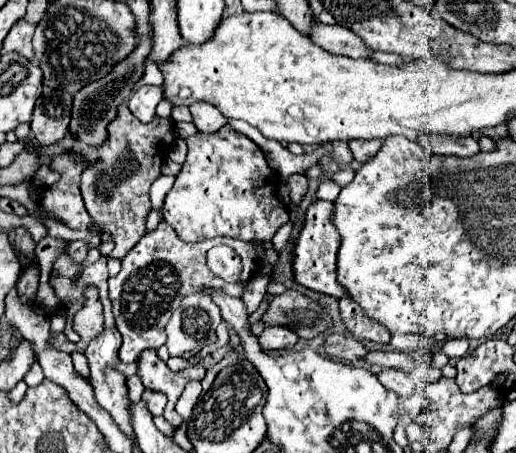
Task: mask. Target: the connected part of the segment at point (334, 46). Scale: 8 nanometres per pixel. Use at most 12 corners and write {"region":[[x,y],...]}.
{"region":[[313,18],[309,38],[333,52],[367,58],[367,46],[343,26]]}

